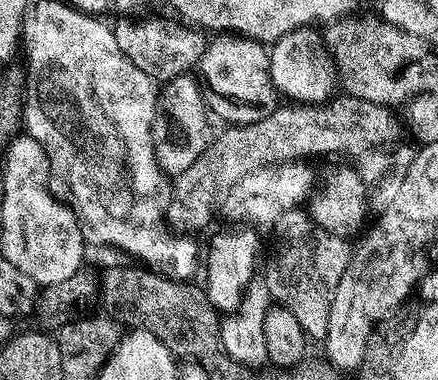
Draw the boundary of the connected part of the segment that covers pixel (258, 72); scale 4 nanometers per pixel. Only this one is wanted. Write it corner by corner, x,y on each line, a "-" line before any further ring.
221,33
208,40
199,64
200,76
210,92
213,90
219,98
229,102
215,107
216,118
218,115
226,119
224,122
229,125
258,123
279,106
279,92
271,81
269,52
270,48
266,44
243,39
232,33

